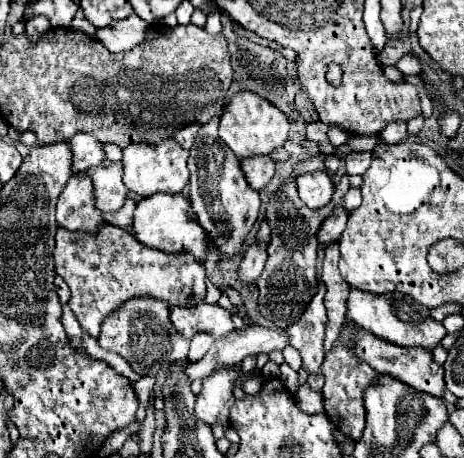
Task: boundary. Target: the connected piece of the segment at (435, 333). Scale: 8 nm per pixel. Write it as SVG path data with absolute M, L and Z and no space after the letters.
M351 288L349 300L347 300L347 316L367 332L375 334L381 340L387 340L391 344L397 344L401 348L425 348L433 350L441 344L443 336L447 334L441 322L435 322L429 314L429 308L423 304L417 304L413 298L391 292L391 294L369 294L361 292L357 288Z

